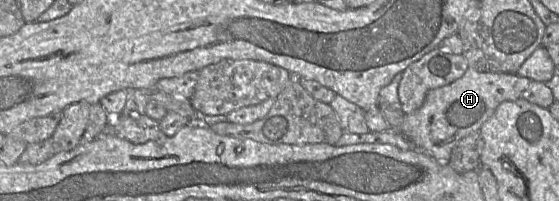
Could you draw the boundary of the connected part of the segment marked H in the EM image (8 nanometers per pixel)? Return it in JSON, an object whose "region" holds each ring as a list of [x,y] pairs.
{"region":[[[468,68],[465,74],[451,84],[428,92],[420,108],[405,114],[399,133],[421,151],[440,163],[447,163],[452,149],[465,136],[479,132],[481,126],[504,101],[521,98],[532,80],[517,73],[479,72]]]}

